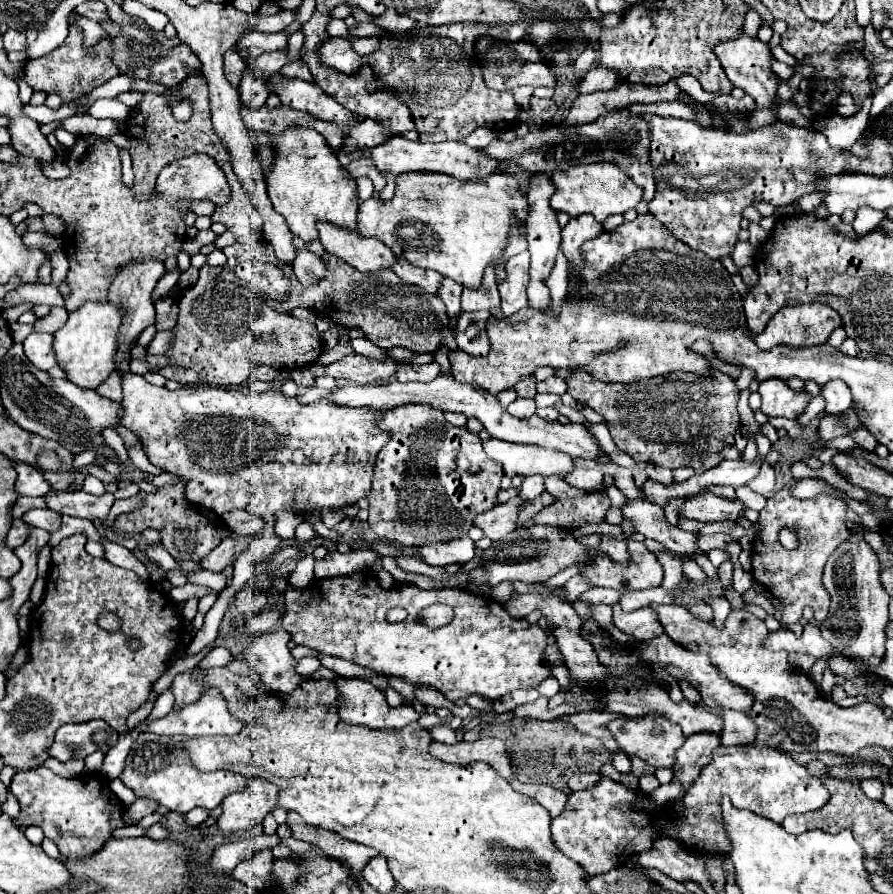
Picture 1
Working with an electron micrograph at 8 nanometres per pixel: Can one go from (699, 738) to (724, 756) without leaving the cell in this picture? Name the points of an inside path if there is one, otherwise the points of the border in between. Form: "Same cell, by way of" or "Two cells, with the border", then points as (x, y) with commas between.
Two cells, with the border (683, 792), (688, 791), (692, 787), (694, 781), (700, 776), (700, 771), (703, 771), (703, 768), (712, 762), (713, 752), (721, 744)

